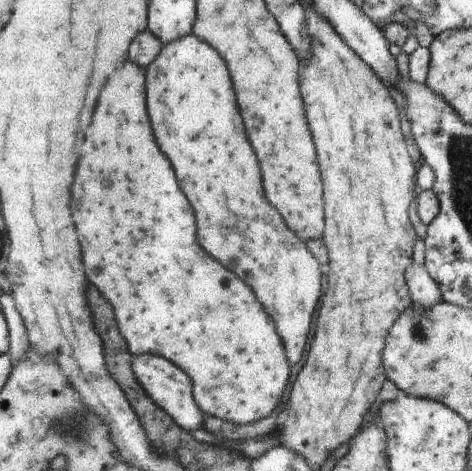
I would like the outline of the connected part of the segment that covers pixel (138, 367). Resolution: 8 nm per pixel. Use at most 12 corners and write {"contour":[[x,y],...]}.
{"contour":[[135,354],[136,376],[182,428],[208,414],[192,377],[163,356]]}

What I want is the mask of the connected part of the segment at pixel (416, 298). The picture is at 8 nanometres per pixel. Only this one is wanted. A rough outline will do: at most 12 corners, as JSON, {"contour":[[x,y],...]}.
{"contour":[[425,265],[409,266],[405,281],[414,305],[430,308],[441,292]]}

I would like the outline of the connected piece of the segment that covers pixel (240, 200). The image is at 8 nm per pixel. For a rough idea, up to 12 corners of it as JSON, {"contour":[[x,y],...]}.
{"contour":[[192,33],[147,70],[200,242],[292,366],[320,264],[264,196],[226,60]]}

